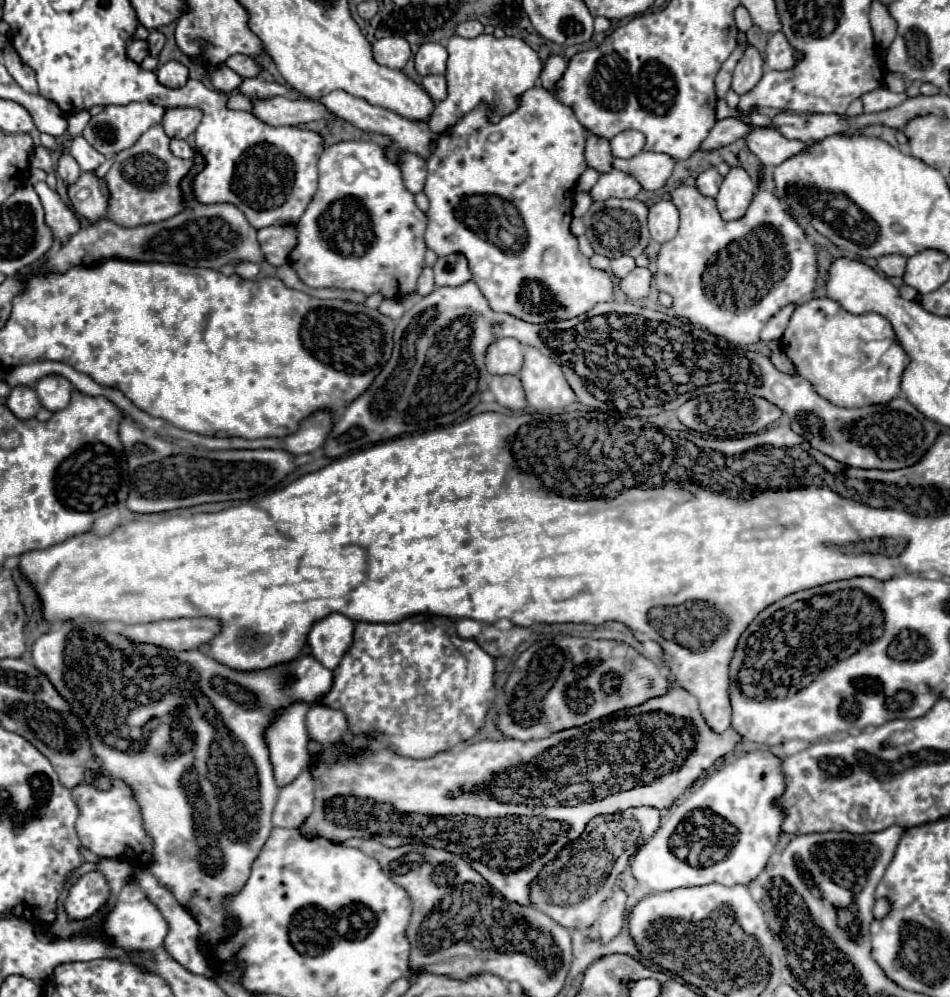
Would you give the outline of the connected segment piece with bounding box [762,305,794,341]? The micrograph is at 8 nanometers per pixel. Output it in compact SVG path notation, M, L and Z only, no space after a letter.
M786 305L784 309L780 309L764 327L762 331L762 341L774 341L774 339L780 339L788 321L790 321L790 315L794 311L794 305Z

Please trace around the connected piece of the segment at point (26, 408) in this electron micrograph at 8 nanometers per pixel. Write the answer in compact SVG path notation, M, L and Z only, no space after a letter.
M14 387L6 399L6 405L18 419L32 419L42 407L32 387Z

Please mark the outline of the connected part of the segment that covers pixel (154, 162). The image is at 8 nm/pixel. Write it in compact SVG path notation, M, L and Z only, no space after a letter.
M162 125L150 127L136 145L120 151L114 157L112 167L104 175L110 189L108 219L120 227L138 227L146 223L158 223L184 211L180 181L188 175L194 161L174 157L170 151L170 139Z

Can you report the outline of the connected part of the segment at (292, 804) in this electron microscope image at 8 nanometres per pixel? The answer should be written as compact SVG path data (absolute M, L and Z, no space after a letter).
M304 769L292 783L280 789L272 821L274 829L300 827L314 807L314 781L310 769Z

